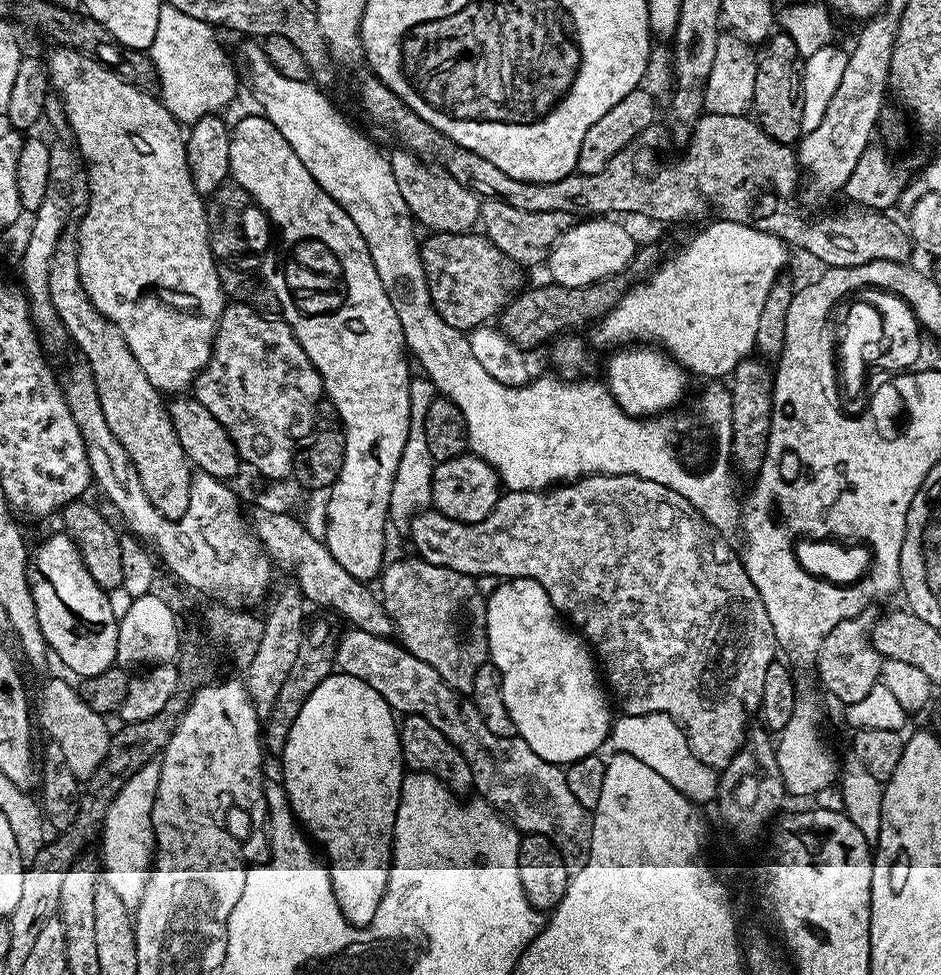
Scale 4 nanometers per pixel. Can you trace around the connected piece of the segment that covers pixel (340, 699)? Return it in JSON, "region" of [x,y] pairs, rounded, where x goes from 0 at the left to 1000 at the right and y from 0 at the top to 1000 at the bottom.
{"region":[[[354,691],[344,694],[329,716],[325,716],[308,749],[300,778],[300,803],[310,835],[320,850],[337,867],[340,865],[344,869],[345,883],[353,878],[417,880],[419,847],[431,799],[431,775],[427,770],[422,735],[402,708],[375,693]]]}

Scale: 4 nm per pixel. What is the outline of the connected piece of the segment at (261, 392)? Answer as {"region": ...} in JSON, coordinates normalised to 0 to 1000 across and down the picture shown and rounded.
{"region":[[[242,310],[230,332],[225,365],[206,391],[206,409],[215,412],[215,416],[236,433],[260,477],[269,476],[276,480],[285,494],[298,494],[311,487],[317,456],[330,448],[334,438],[332,426],[337,426],[342,395],[338,379],[329,367],[325,367],[325,359],[321,359],[315,344],[301,327],[283,325],[271,320],[265,312]]]}

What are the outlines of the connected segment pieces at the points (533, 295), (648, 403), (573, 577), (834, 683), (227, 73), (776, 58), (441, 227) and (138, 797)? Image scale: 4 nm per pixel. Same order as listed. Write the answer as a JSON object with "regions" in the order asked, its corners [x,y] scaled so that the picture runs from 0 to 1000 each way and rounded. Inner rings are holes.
{"regions":[[[[662,282],[646,283],[643,287],[609,295],[579,289],[575,295],[570,295],[566,299],[554,298],[552,302],[545,303],[537,312],[536,319],[529,325],[529,335],[552,357],[564,359],[569,353],[576,352],[584,345],[591,347],[596,343],[608,343],[616,338],[612,336],[621,336],[625,331],[628,333],[630,330],[637,329],[639,324],[647,320],[663,303],[665,298],[663,286]],[[548,332],[561,332],[561,345],[559,342],[553,341],[553,336]]],[[[676,353],[656,358],[644,373],[645,400],[663,423],[677,429],[691,429],[718,415],[729,400],[728,378],[705,360],[693,355]]],[[[618,488],[614,492],[596,495],[590,505],[591,513],[582,513],[578,517],[579,529],[565,529],[570,525],[570,517],[565,514],[566,506],[541,504],[537,504],[532,508],[531,514],[525,519],[521,528],[512,531],[512,535],[503,537],[479,533],[462,523],[443,524],[436,534],[438,558],[442,561],[441,569],[461,581],[477,583],[503,593],[557,591],[560,595],[572,597],[576,601],[576,605],[580,605],[587,621],[593,626],[597,626],[598,631],[605,637],[608,635],[607,639],[614,645],[615,651],[620,652],[622,657],[627,658],[632,676],[644,694],[645,705],[648,710],[648,705],[650,705],[649,713],[652,718],[652,713],[655,713],[655,718],[659,721],[658,729],[665,734],[695,732],[696,730],[708,732],[725,745],[732,765],[743,775],[746,783],[762,790],[768,789],[769,785],[775,784],[780,777],[780,773],[786,767],[793,754],[793,748],[796,746],[795,730],[802,731],[808,725],[810,698],[814,695],[814,683],[818,683],[826,676],[825,669],[827,670],[818,630],[814,628],[814,622],[810,617],[801,597],[795,595],[795,586],[791,584],[787,571],[783,567],[782,570],[778,567],[777,560],[765,551],[768,549],[758,545],[732,513],[725,511],[725,507],[721,507],[708,498],[701,499],[701,533],[676,533],[681,522],[679,520],[663,521],[663,513],[655,513],[655,509],[663,509],[663,505],[655,505],[655,501],[650,501],[650,505],[646,505],[646,501],[638,501],[638,496],[629,496],[629,488]]],[[[923,622],[918,627],[912,628],[908,632],[902,632],[895,638],[891,638],[891,642],[886,642],[886,646],[882,646],[882,650],[878,650],[874,663],[865,671],[867,689],[871,692],[871,697],[876,701],[877,708],[886,717],[894,718],[894,723],[897,724],[913,720],[915,716],[920,716],[920,712],[925,712],[927,705],[935,701],[935,682],[937,675],[929,667],[929,663],[927,662],[927,644],[933,635],[933,628],[930,628],[929,625],[930,623]]],[[[177,2],[171,3],[168,31],[164,35],[159,56],[170,81],[169,102],[176,109],[176,113],[181,113],[183,120],[196,129],[207,127],[216,119],[237,116],[239,114],[237,111],[251,98],[251,74],[238,58],[238,53],[225,33],[228,33],[226,26],[215,23],[210,18],[202,18],[202,14],[193,14],[193,10],[181,6]]],[[[831,31],[821,32],[817,39],[811,43],[810,51],[812,51],[812,54],[809,57],[807,54],[803,67],[801,96],[799,97],[797,115],[803,126],[808,128],[808,132],[818,142],[823,142],[823,146],[831,146],[842,150],[849,145],[852,138],[852,105],[854,104],[854,95],[852,93],[852,74],[847,69],[851,55],[848,49],[844,47],[844,41]]],[[[423,152],[420,155],[419,158],[416,157],[413,159],[416,176],[419,178],[419,185],[423,190],[424,199],[430,204],[431,211],[443,229],[448,228],[455,233],[456,237],[470,239],[501,237],[509,229],[510,210],[512,207],[506,198],[491,191],[490,188],[482,187],[482,183],[478,183],[478,178],[474,178],[469,172],[446,165],[441,159],[429,153]]],[[[163,778],[156,781],[150,789],[147,789],[125,811],[121,818],[108,852],[108,864],[111,862],[111,878],[108,876],[108,901],[115,906],[119,913],[124,914],[125,921],[134,925],[137,933],[145,932],[151,925],[151,917],[155,913],[157,895],[162,889],[164,875],[166,872],[166,856],[162,850],[162,832],[166,822],[166,811],[170,801],[170,779]]]]}

